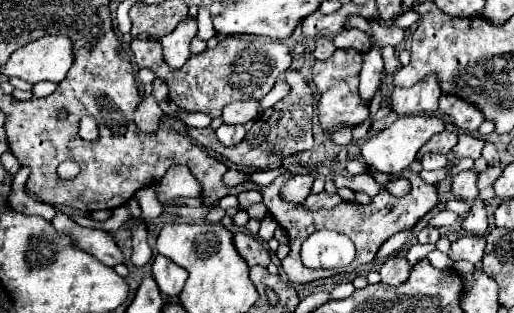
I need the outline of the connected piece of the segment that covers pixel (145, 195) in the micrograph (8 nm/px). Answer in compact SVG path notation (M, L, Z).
M154 186L141 188L135 197L142 211L142 220L151 221L163 212L163 206L157 200Z

